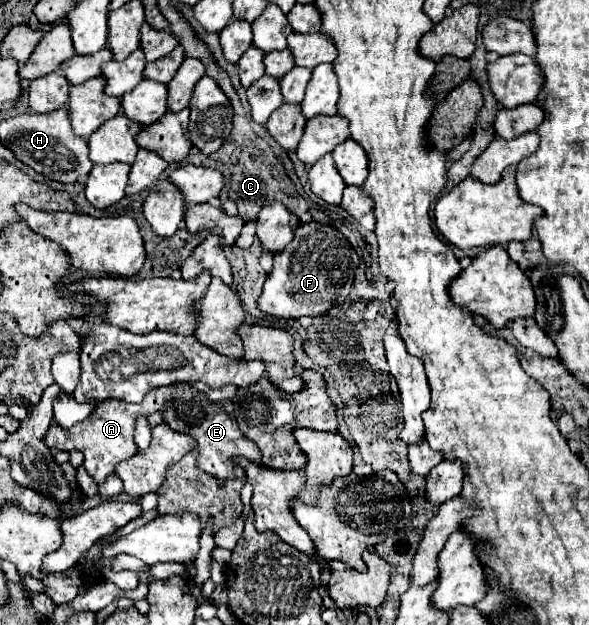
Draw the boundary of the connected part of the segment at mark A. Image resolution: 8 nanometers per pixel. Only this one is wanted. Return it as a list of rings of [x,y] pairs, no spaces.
[[[163,386],[150,391],[143,399],[142,404],[126,404],[122,400],[104,400],[94,408],[94,416],[90,420],[84,420],[82,424],[76,424],[70,430],[62,428],[50,428],[44,436],[44,444],[52,450],[80,450],[84,454],[84,468],[86,472],[96,480],[96,484],[102,484],[112,472],[114,466],[122,460],[128,460],[138,452],[134,444],[134,428],[136,420],[142,416],[148,416],[162,410],[162,404],[172,395],[175,386]]]

